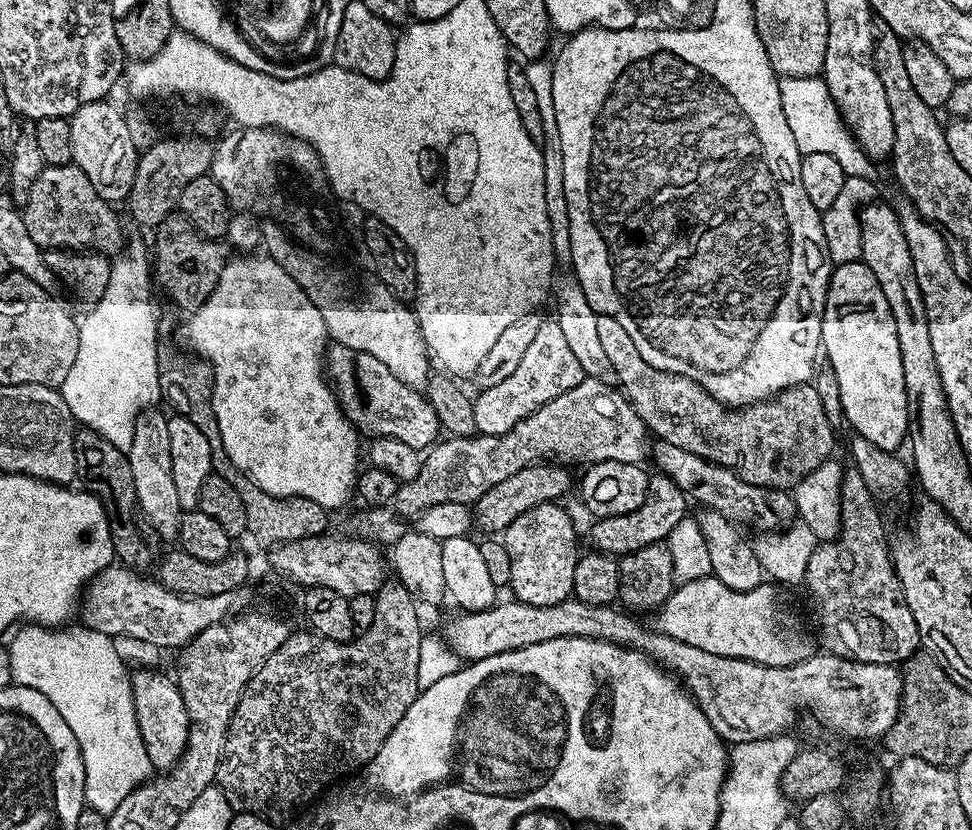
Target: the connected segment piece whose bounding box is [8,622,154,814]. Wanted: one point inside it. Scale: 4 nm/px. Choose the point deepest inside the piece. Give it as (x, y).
(80, 670)

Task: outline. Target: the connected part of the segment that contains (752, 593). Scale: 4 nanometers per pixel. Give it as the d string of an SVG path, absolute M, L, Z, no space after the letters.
M713 574L677 583L661 608L655 609L655 631L678 638L709 654L742 658L771 668L794 666L817 655L818 640L808 633L798 613L788 601L789 589L783 584L763 582L756 588L739 592L723 585Z

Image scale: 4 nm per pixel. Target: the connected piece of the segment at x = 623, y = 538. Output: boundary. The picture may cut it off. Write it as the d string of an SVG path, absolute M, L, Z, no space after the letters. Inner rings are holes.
M652 474L648 477L648 493L638 506L638 510L630 510L630 514L617 516L601 516L595 521L592 528L591 547L598 552L617 558L630 554L634 550L642 550L642 546L659 544L667 541L668 535L678 526L678 522L686 519L684 512L690 505L689 497L670 477L663 474ZM656 475L656 476L655 476Z

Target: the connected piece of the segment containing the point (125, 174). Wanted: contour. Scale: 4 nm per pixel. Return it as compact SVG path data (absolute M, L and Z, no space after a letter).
M107 99L90 102L68 120L72 163L79 166L86 178L90 178L90 186L98 190L103 200L124 202L134 186L138 146L130 134L128 116L108 103Z

